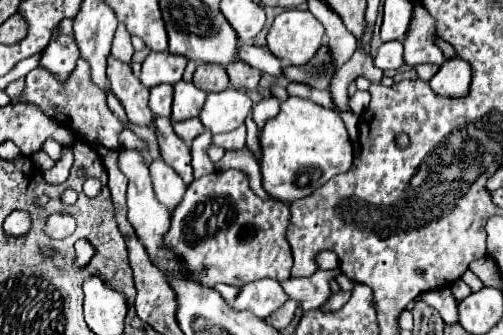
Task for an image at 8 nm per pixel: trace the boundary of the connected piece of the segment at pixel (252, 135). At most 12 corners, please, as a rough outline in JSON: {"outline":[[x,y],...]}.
{"outline":[[252,118],[245,120],[246,146],[260,160],[258,128]]}

